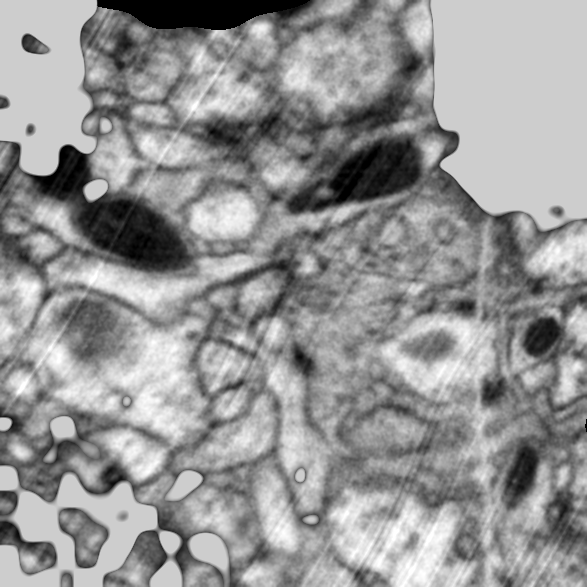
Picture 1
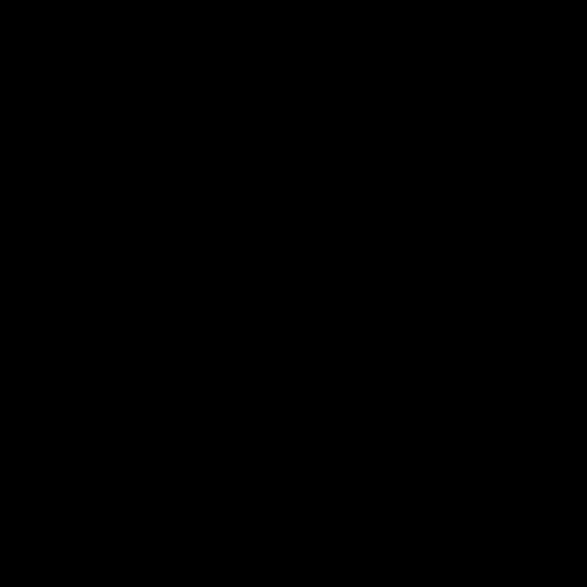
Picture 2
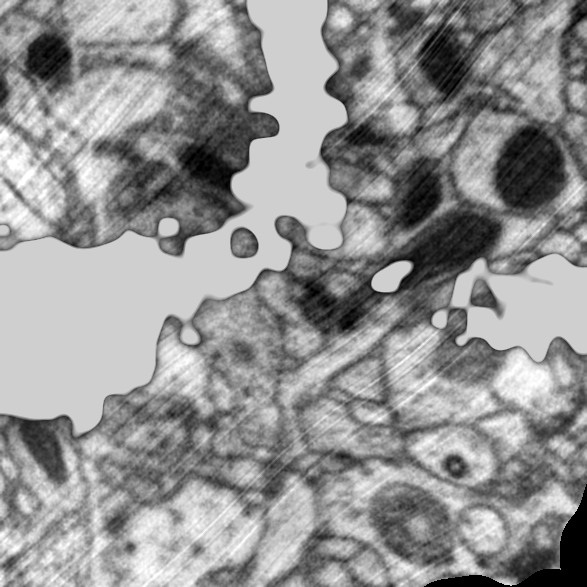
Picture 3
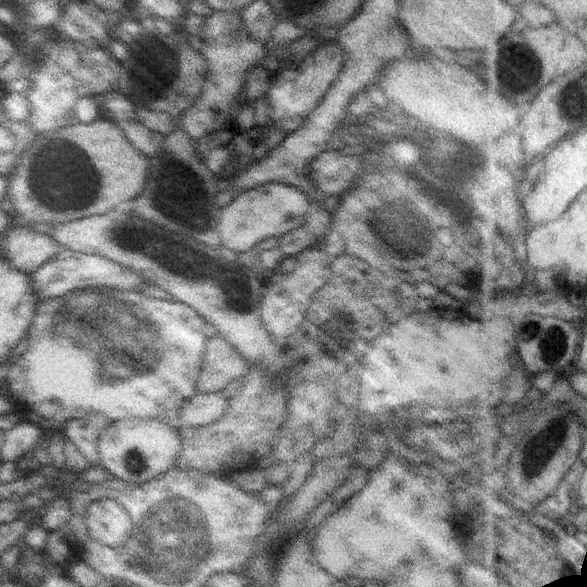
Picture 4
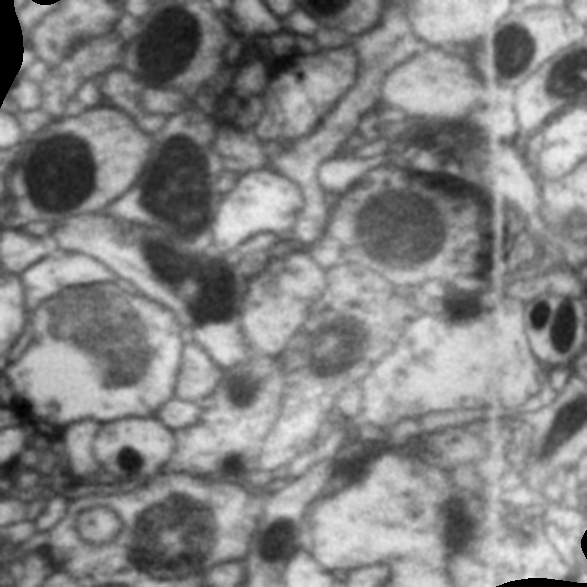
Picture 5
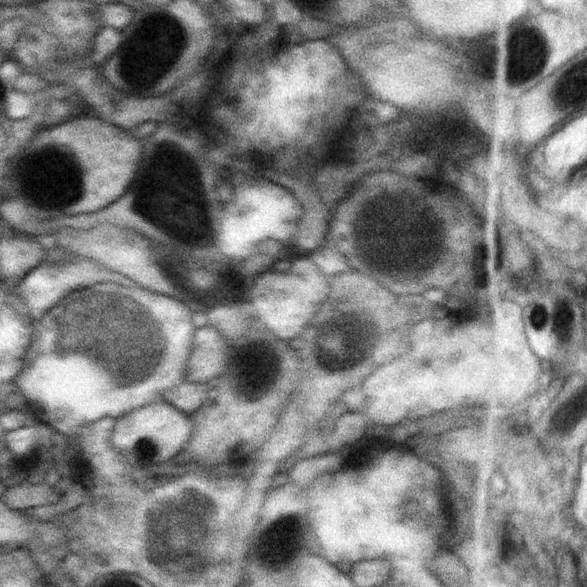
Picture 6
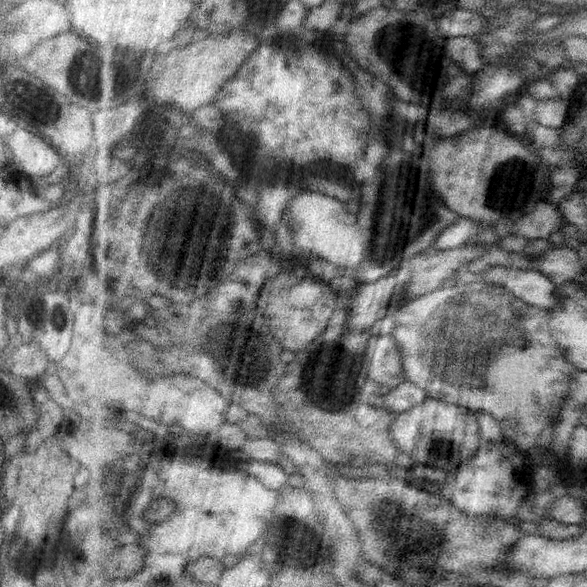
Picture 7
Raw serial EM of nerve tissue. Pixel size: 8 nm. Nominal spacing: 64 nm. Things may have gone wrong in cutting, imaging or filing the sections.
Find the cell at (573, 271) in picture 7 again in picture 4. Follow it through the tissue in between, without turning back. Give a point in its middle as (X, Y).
(28, 249)

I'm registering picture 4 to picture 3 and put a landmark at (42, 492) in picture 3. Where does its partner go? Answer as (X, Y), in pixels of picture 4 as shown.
(543, 499)

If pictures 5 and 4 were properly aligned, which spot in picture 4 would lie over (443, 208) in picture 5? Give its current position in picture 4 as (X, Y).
(439, 221)

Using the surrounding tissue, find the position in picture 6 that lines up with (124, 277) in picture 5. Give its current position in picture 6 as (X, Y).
(128, 278)

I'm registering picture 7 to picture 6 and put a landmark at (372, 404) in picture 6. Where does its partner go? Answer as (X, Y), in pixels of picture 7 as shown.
(211, 417)

